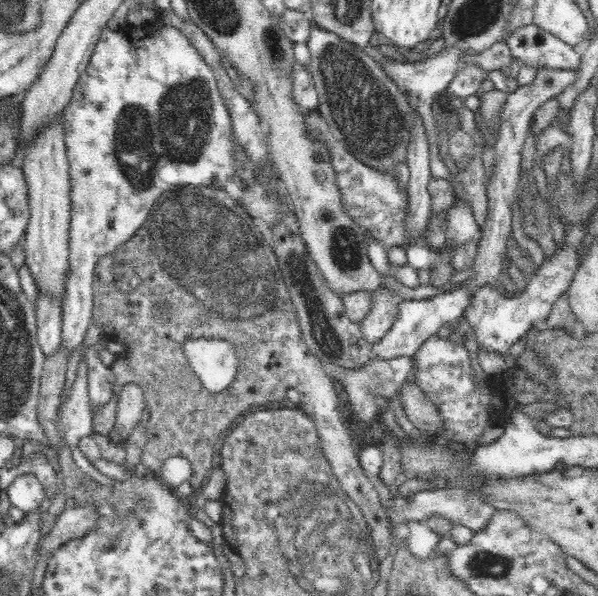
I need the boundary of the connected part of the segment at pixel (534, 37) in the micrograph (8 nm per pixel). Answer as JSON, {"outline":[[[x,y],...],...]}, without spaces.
{"outline":[[[534,23],[515,28],[505,40],[513,57],[527,67],[569,70],[578,69],[581,61],[572,45]]]}

